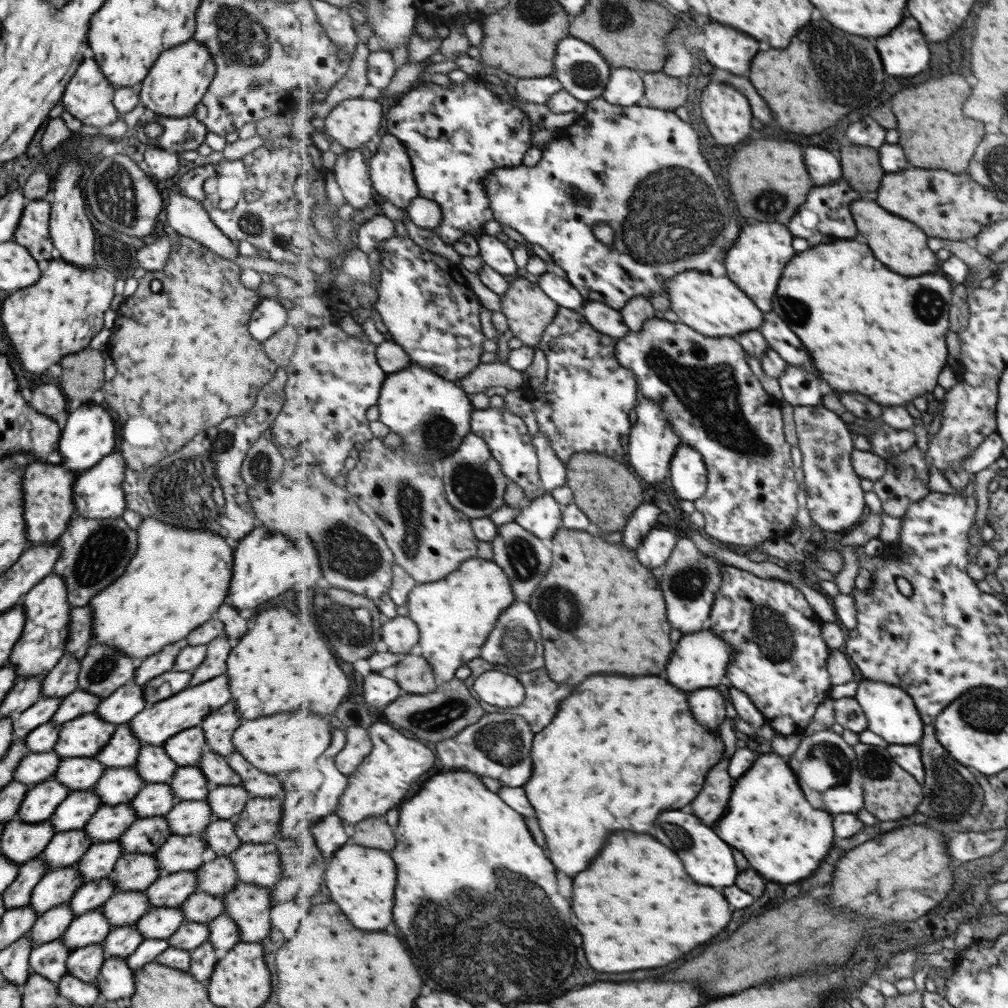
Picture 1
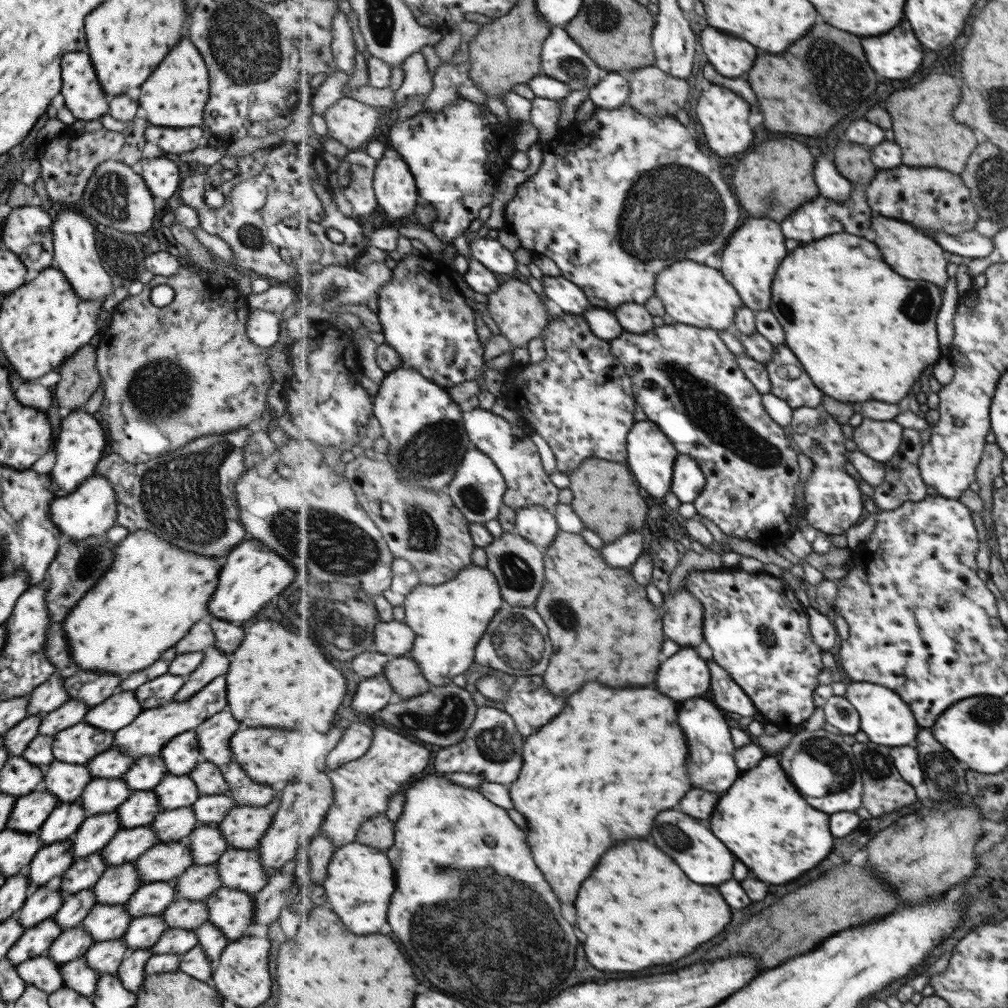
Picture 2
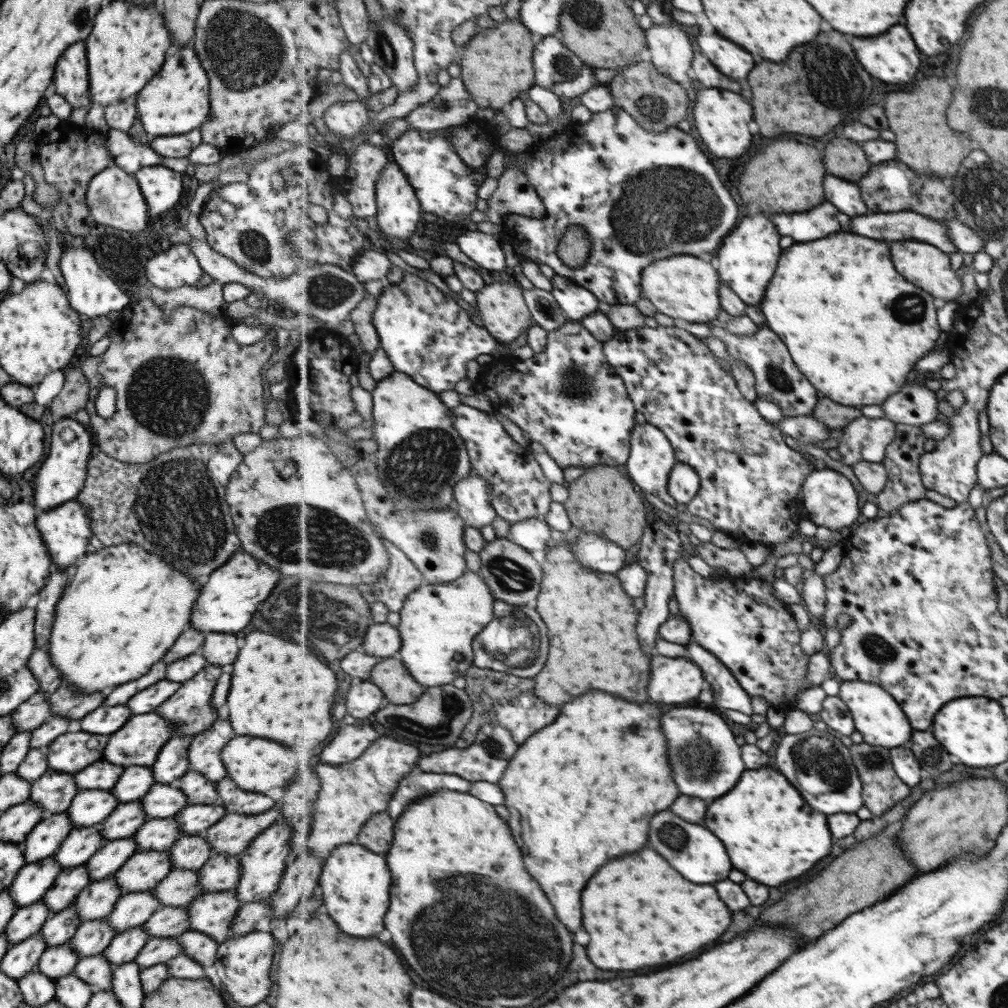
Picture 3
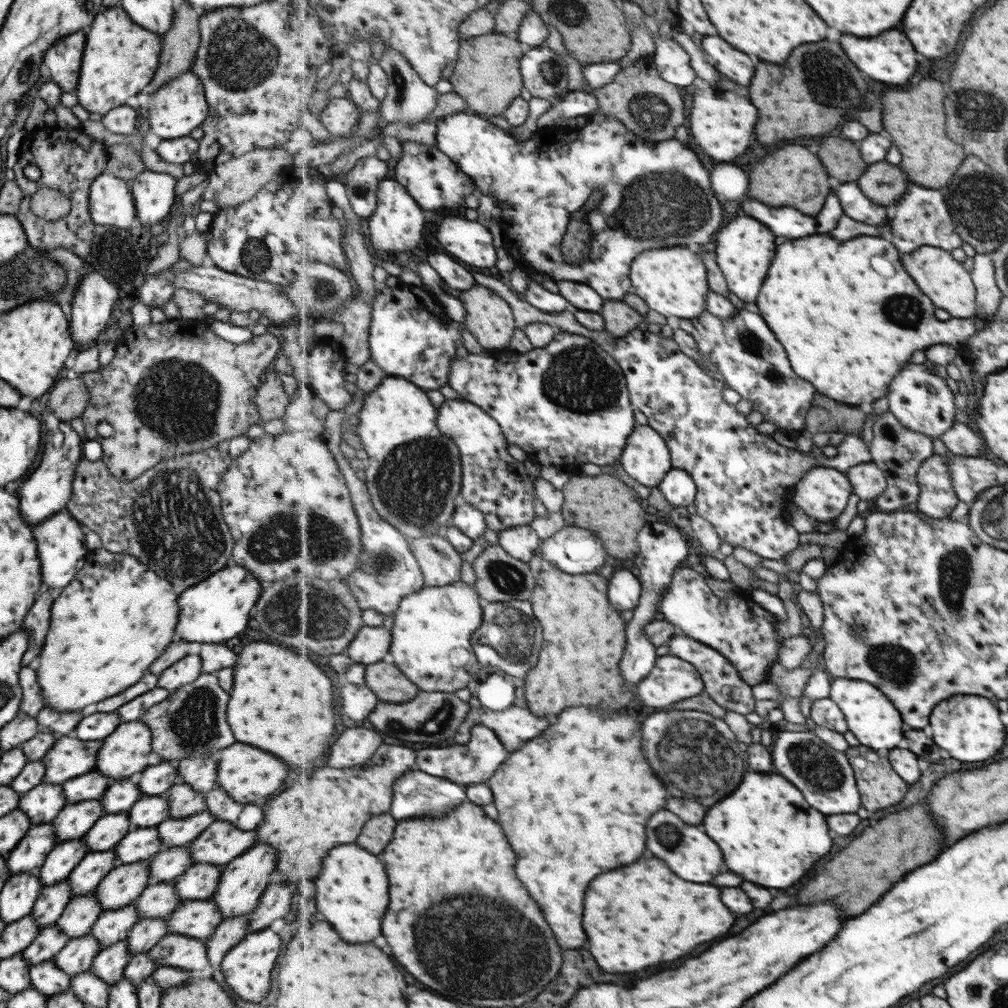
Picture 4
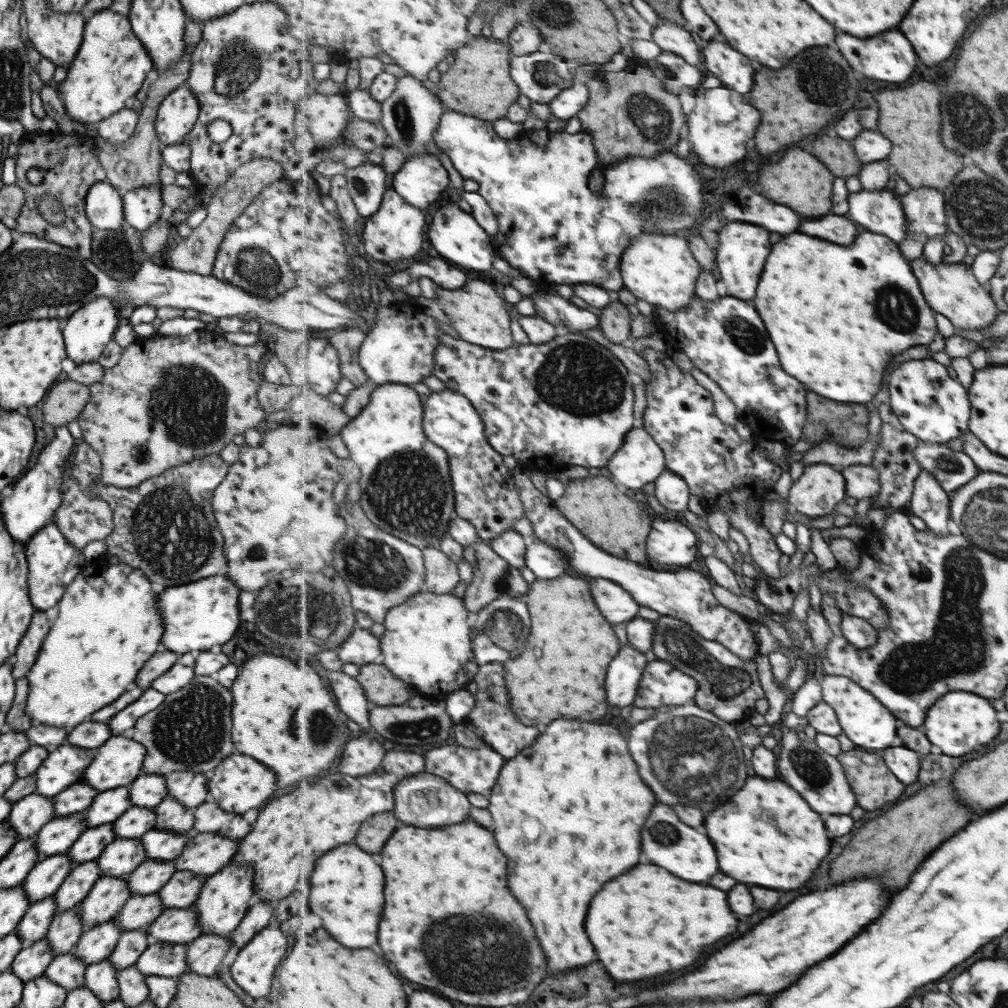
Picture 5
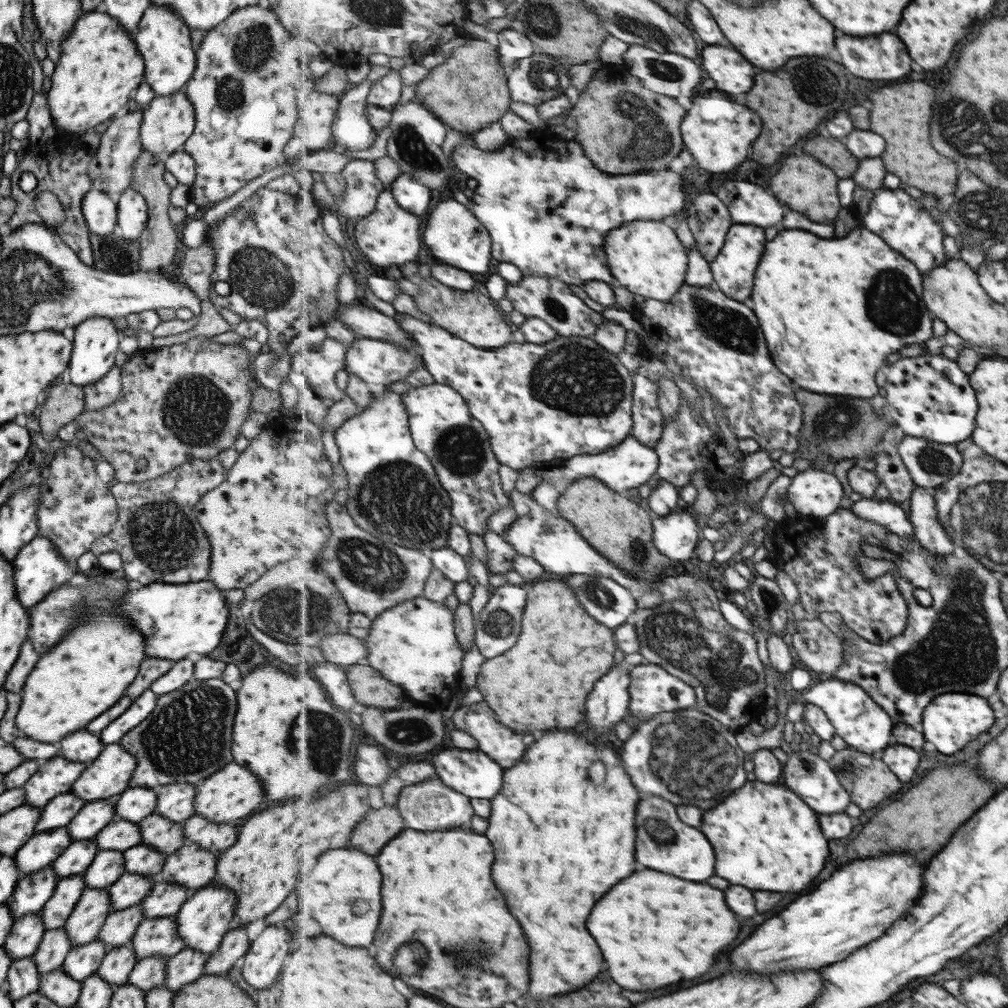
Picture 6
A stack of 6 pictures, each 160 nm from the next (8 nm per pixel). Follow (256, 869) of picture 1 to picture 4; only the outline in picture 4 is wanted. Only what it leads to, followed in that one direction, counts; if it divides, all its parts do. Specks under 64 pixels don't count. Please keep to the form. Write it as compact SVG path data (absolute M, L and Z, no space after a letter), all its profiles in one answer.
M193 863L173 881L177 898L183 900L207 900L216 891L223 866L211 863Z

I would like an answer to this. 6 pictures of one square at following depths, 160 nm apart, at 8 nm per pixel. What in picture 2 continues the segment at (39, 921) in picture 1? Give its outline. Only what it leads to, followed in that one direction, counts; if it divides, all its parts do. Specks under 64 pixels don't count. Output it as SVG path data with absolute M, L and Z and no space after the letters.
M46 918L37 922L32 928L26 928L23 934L14 942L6 952L11 964L19 964L26 958L39 956L48 952L51 943L61 934L61 927L53 920Z

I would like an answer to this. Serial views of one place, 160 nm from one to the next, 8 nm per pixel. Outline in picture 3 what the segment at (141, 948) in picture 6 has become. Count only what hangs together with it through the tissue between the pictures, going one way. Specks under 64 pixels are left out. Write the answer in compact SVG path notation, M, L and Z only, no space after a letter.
M233 891L200 893L187 906L189 930L213 937L220 944L228 939L230 924L241 902Z

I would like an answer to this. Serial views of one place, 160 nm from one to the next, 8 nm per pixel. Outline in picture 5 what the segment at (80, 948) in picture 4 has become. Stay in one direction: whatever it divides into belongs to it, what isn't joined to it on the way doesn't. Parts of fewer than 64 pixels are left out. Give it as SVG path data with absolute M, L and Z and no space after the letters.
M73 952L58 954L51 959L43 975L67 992L84 984L85 967Z

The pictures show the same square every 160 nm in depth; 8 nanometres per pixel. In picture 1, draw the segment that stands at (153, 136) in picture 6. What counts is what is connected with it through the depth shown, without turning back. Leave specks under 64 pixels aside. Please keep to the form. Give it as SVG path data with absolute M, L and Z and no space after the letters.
M191 38L159 53L137 86L138 102L155 115L179 118L191 115L201 100L215 73L210 52L199 41Z

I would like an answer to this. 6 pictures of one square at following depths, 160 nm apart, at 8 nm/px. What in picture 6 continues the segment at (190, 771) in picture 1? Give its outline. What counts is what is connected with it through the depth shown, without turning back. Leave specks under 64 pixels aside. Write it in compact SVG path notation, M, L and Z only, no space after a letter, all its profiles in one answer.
M119 818L105 825L95 836L98 850L116 850L123 852L139 844L141 833L138 823Z

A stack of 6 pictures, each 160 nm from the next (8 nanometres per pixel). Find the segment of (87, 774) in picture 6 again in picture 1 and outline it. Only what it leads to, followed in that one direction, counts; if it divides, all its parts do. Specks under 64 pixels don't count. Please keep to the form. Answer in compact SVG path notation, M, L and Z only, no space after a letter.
M217 676L217 678L207 680L203 684L197 684L197 686L191 686L191 688L189 686L183 688L175 696L169 696L167 700L159 700L151 708L141 710L139 714L135 714L129 720L129 728L133 736L136 736L141 744L161 747L167 738L171 738L177 732L199 725L210 712L217 710L219 706L223 706L227 700L229 700L227 678L225 676Z

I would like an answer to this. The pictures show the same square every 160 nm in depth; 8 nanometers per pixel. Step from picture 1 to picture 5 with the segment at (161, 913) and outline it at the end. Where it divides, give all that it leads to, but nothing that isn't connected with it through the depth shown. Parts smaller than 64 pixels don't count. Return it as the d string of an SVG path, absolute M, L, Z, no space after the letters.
M107 959L88 964L84 968L84 985L102 1000L103 1004L118 996L116 971Z

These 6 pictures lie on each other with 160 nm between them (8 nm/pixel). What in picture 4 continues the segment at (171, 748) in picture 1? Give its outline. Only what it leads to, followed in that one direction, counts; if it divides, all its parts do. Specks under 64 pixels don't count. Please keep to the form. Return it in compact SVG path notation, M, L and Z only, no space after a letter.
M160 760L155 766L147 766L140 772L141 777L136 785L143 795L165 795L168 788L178 781L177 771L169 760Z

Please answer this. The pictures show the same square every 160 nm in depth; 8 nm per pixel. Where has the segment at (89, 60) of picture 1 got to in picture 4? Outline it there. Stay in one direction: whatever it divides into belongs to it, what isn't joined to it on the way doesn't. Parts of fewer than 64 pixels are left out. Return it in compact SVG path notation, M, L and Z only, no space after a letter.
M84 30L77 31L60 38L43 53L44 74L48 74L48 77L63 92L76 90L84 42Z

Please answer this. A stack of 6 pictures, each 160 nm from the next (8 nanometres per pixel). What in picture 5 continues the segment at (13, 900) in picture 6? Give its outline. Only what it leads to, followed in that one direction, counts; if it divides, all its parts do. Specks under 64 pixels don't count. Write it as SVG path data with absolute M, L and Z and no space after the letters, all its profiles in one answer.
M65 853L39 858L21 884L29 905L53 896L72 867L70 858Z

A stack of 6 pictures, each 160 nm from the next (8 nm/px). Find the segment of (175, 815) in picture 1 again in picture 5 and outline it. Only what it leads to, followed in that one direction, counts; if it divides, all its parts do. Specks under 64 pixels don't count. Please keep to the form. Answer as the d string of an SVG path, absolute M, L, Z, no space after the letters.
M115 837L96 858L100 876L118 877L128 875L146 854L139 839Z

